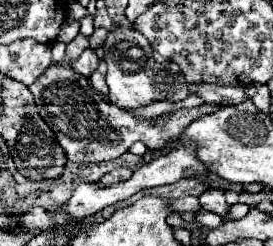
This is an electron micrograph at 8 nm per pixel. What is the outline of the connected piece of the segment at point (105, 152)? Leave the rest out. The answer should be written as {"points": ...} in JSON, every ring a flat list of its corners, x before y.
{"points":[[65,60,61,64,53,64,43,76,39,76,31,86,31,94,35,96,39,116,49,124,55,132,65,156,73,162,105,162,123,156,135,140,141,140,149,150,157,152,169,144,169,140,177,140,181,128,189,126,197,116,207,116,217,112,217,104,203,104,191,110,173,110,165,114,161,124,153,124,153,118,137,118,129,110,121,110,111,104,105,96,93,92,89,86,89,78,73,72]]}

